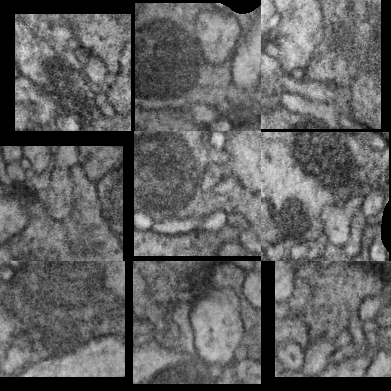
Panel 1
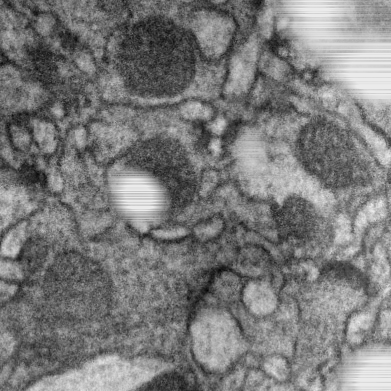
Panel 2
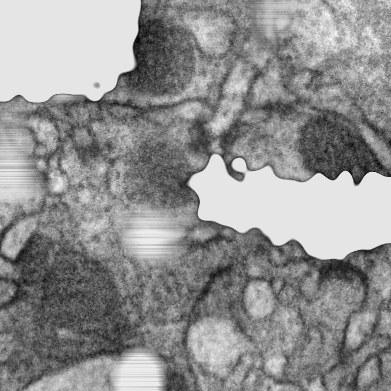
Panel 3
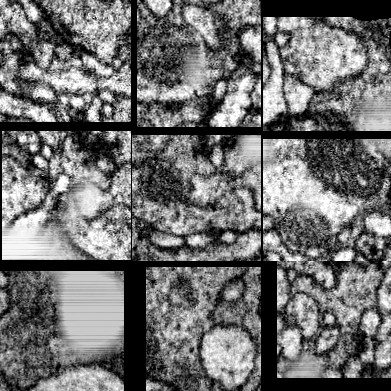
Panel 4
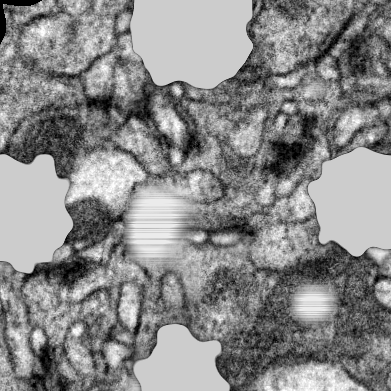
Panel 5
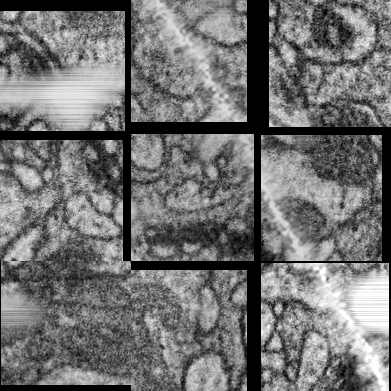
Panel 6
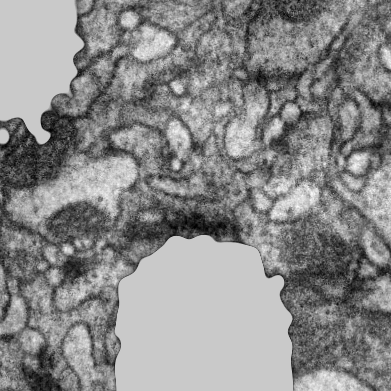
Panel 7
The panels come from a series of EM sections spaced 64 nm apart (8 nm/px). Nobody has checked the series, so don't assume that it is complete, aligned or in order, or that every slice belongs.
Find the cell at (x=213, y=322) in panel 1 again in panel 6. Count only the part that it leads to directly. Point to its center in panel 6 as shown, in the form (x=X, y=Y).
(x=207, y=380)

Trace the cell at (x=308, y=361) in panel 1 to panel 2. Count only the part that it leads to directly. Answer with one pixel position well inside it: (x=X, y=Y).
(x=310, y=380)

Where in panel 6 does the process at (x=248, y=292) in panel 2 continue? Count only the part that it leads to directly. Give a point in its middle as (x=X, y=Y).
(x=266, y=321)

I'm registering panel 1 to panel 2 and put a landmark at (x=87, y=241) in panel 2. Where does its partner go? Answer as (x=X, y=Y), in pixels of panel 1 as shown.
(x=79, y=256)

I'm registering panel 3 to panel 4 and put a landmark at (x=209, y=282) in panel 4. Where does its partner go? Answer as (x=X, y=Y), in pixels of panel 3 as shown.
(x=194, y=276)

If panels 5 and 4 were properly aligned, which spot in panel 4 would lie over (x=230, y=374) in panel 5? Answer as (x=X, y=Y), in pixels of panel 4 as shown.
(x=175, y=380)

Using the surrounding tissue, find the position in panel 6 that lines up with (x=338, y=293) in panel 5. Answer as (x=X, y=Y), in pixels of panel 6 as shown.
(x=57, y=294)

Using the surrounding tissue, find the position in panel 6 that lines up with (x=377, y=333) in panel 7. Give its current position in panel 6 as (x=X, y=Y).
(x=18, y=334)

